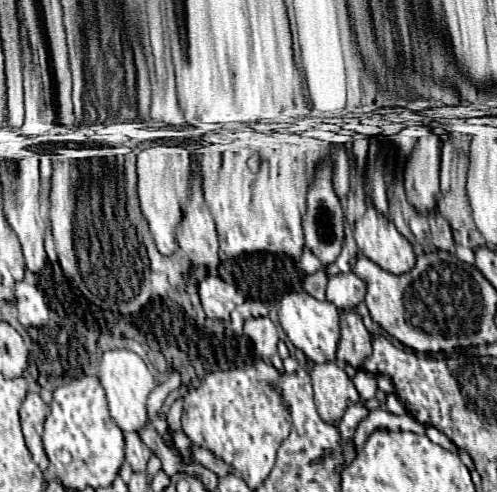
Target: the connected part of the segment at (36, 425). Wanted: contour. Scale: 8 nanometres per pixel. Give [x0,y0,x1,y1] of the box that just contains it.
[19,392,49,470]

